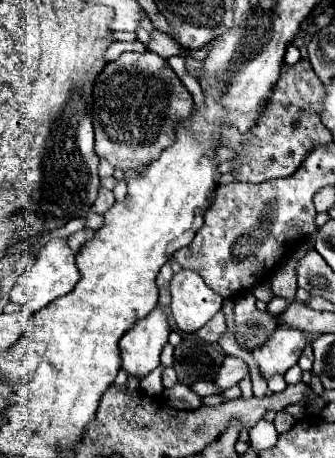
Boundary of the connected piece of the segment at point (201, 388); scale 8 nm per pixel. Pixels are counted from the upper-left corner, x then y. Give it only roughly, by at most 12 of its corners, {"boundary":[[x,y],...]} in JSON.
{"boundary":[[199,381],[193,385],[197,395],[221,395],[223,389],[217,389],[211,381]]}

